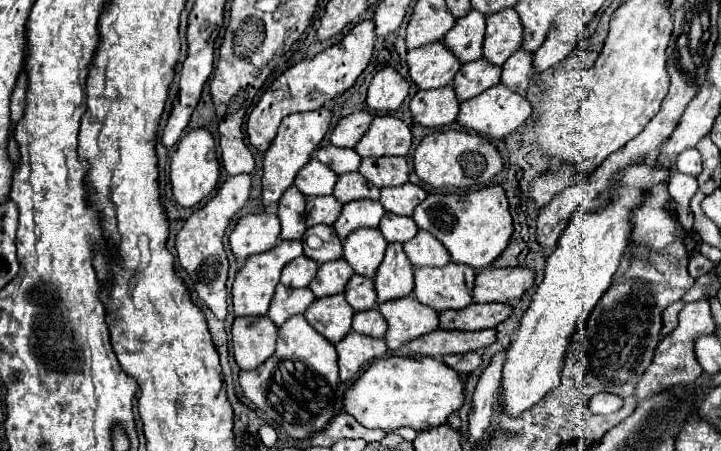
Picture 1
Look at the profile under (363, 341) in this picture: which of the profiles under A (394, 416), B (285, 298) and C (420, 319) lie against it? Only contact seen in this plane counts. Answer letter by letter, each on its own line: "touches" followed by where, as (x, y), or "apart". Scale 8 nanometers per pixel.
A: touches (369, 363)
B: apart
C: touches (386, 345)

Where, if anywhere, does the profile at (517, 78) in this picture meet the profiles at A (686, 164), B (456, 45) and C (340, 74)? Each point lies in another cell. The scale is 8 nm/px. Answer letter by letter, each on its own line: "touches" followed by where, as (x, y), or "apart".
A: apart
B: apart
C: apart

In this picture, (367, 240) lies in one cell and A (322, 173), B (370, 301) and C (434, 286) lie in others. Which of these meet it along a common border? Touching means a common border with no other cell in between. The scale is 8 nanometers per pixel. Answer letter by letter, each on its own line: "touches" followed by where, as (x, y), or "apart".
A: apart
B: touches (363, 276)
C: apart

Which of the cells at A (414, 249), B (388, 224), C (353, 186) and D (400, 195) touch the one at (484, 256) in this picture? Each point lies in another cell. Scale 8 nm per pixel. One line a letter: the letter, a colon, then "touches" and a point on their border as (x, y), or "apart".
A: touches (439, 241)
B: touches (415, 223)
C: apart
D: touches (418, 205)

